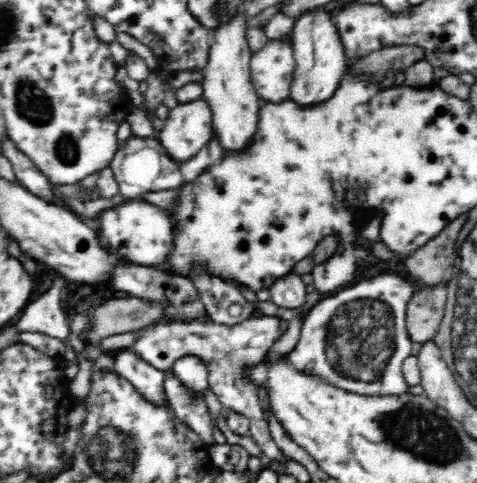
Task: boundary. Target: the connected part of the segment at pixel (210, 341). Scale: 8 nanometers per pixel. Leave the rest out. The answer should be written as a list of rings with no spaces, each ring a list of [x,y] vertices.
[[[251,316],[228,326],[220,324],[208,318],[208,320],[194,320],[183,322],[156,322],[140,330],[139,338],[133,343],[132,350],[149,362],[156,370],[165,373],[171,370],[173,364],[181,357],[194,355],[200,358],[210,370],[210,390],[216,394],[228,411],[234,411],[248,417],[251,437],[261,448],[266,458],[286,464],[288,458],[272,439],[269,431],[269,423],[263,418],[263,410],[254,387],[244,381],[242,368],[250,364],[258,364],[258,360],[264,358],[270,346],[276,342],[276,338],[283,333],[280,329],[280,317],[278,316]]]

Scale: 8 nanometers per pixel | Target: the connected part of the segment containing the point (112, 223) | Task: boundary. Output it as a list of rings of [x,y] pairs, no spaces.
[[[143,198],[122,202],[115,207],[101,211],[100,227],[104,239],[116,252],[128,256],[136,264],[166,268],[176,239],[175,226],[166,212]]]

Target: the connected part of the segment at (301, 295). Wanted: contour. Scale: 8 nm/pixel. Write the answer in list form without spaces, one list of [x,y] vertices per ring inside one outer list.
[[[292,272],[278,279],[271,287],[270,300],[278,307],[294,310],[300,309],[306,301],[306,284],[299,274]]]

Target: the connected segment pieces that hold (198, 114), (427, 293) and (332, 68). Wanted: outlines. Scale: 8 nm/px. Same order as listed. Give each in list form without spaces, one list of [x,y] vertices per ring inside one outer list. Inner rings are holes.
[[[201,97],[169,110],[159,140],[170,158],[184,162],[192,159],[215,136],[213,114]]]
[[[446,283],[424,286],[407,308],[407,329],[413,342],[432,341],[446,309]]]
[[[323,8],[314,9],[296,19],[294,30],[291,32],[291,47],[296,61],[296,68],[291,82],[289,98],[298,107],[314,108],[325,103],[339,90],[344,75],[349,67],[340,38],[340,33],[333,23],[331,15]]]

